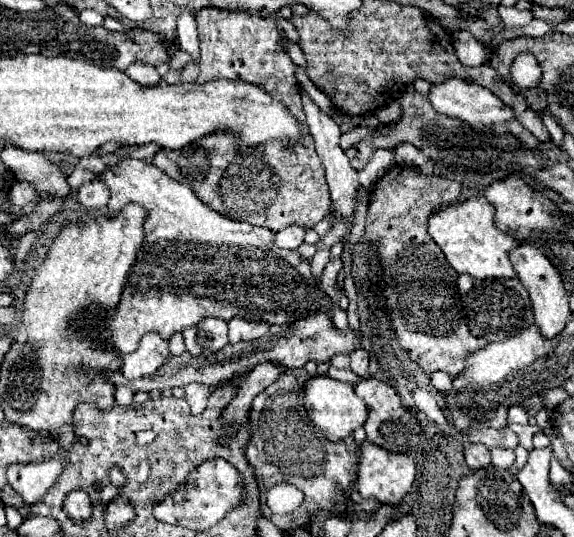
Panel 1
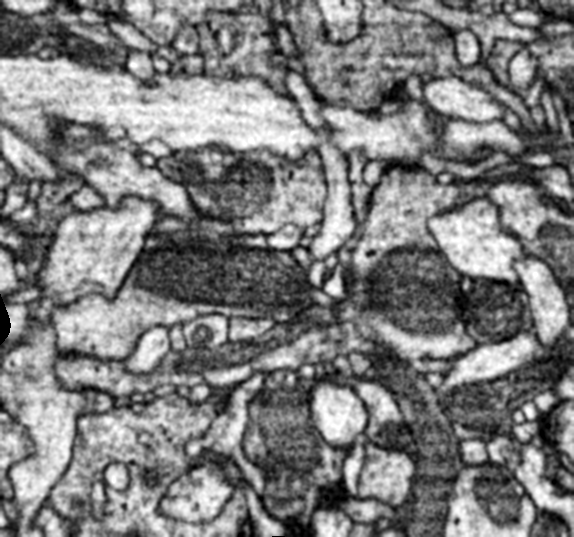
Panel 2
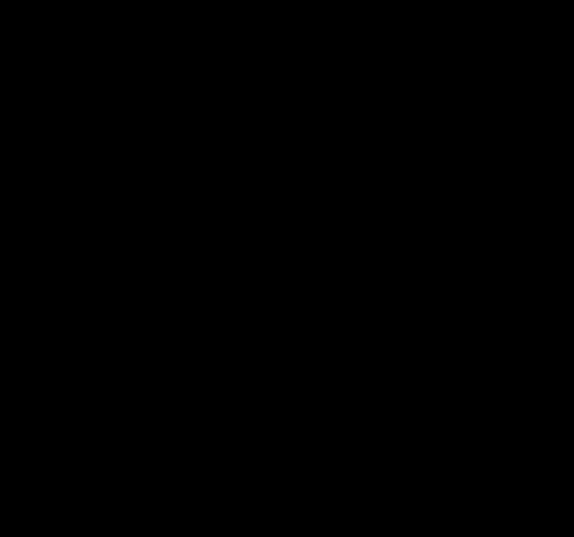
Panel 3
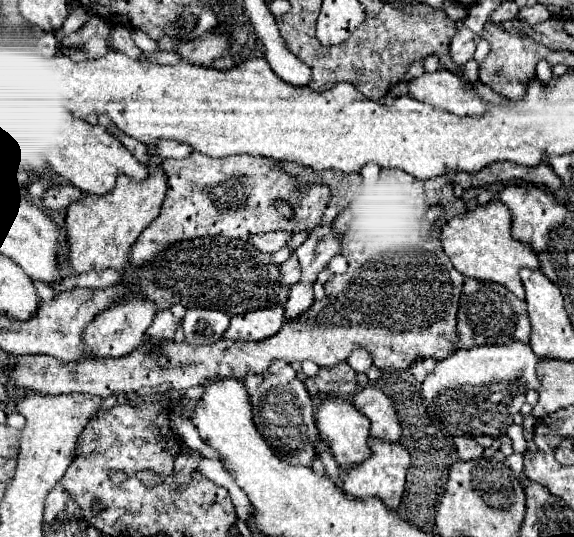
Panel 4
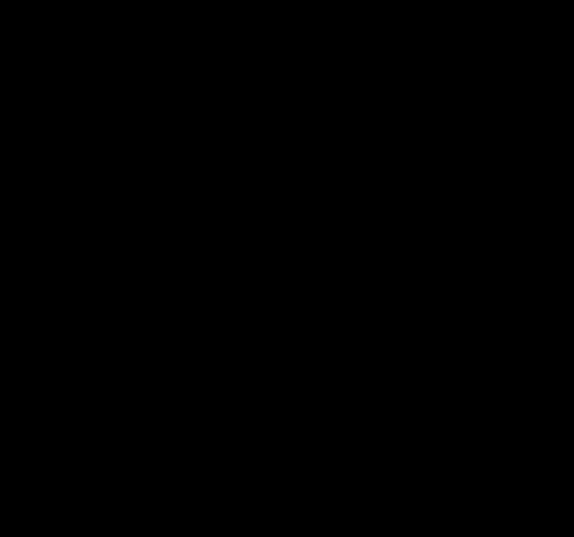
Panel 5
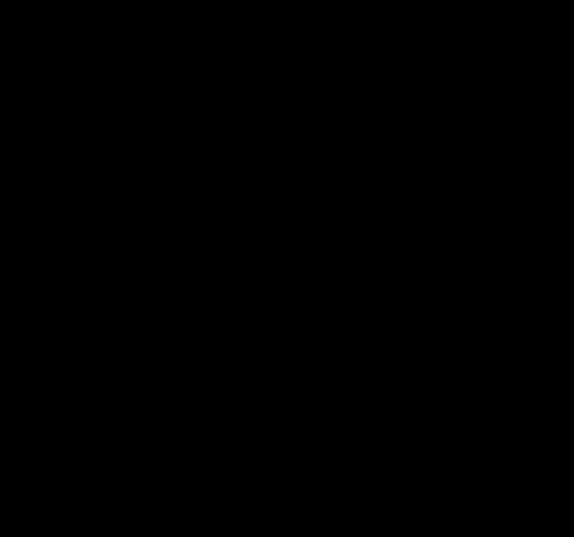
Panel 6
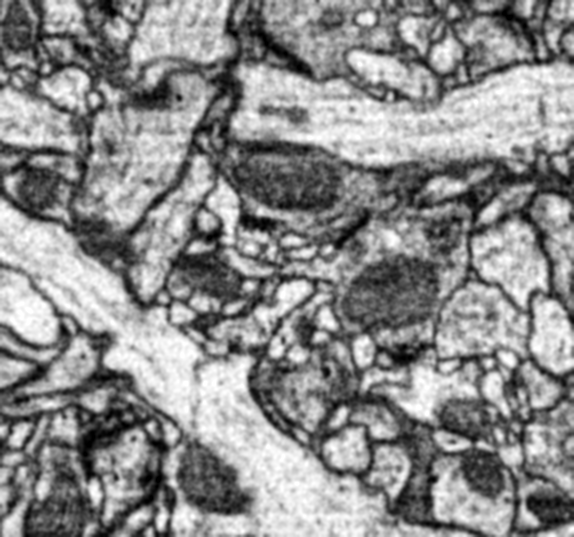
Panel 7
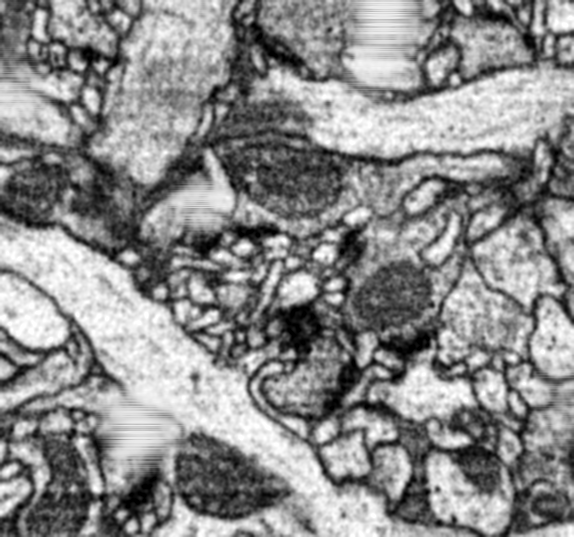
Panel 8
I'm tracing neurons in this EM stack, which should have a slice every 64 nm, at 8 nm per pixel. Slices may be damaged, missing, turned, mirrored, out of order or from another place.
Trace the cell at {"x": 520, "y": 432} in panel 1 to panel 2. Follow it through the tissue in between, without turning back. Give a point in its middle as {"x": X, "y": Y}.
{"x": 524, "y": 433}

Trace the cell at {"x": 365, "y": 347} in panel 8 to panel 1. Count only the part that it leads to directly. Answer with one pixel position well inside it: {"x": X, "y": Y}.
{"x": 360, "y": 359}

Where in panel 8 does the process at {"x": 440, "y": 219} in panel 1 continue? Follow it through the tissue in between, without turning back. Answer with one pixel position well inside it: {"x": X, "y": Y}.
{"x": 513, "y": 260}

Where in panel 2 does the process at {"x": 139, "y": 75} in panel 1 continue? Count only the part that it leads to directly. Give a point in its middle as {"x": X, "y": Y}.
{"x": 140, "y": 65}

